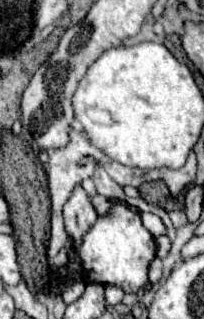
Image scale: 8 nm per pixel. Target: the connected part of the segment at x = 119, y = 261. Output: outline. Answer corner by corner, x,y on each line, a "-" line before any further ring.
117,201
109,217
97,217
95,225
85,235
79,257
89,275
89,281
117,285
125,293
137,293
147,283
147,269
155,259
155,237
143,227
135,209

